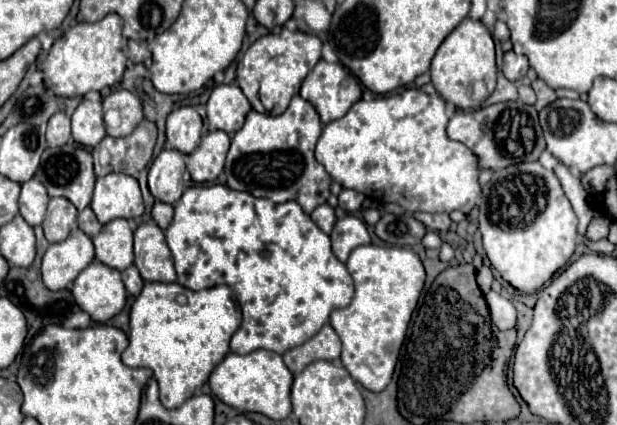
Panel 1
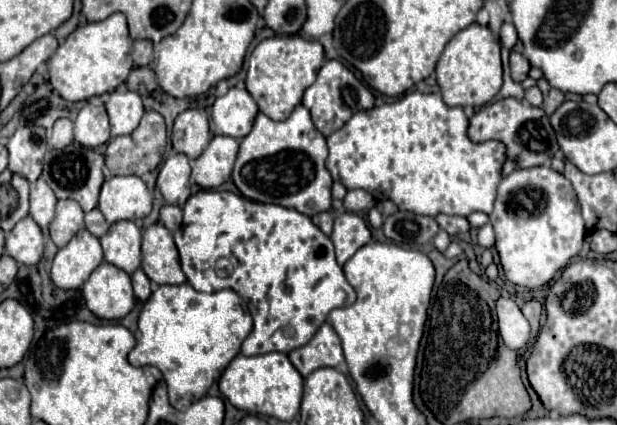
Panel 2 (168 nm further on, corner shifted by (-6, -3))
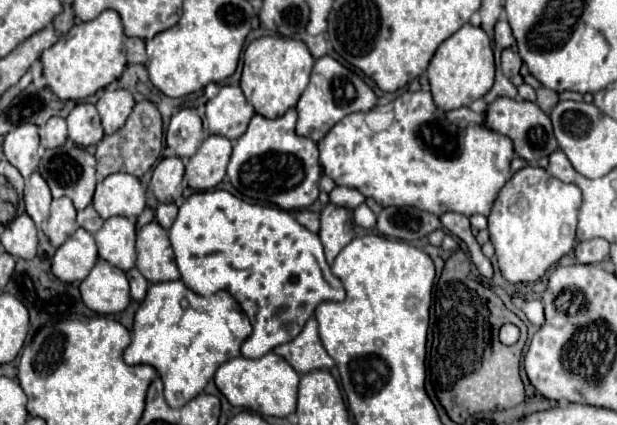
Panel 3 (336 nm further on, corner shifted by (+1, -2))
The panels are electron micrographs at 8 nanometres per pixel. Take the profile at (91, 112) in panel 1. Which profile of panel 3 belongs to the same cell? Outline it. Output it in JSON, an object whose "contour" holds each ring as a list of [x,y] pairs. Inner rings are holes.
{"contour":[[[90,102],[78,104],[68,114],[66,122],[68,122],[68,138],[78,146],[98,144],[98,140],[104,136],[96,106]]]}

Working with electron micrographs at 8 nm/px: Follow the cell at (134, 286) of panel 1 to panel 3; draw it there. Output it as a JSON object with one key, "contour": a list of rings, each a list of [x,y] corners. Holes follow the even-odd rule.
{"contour":[[[136,268],[128,270],[126,276],[128,276],[128,282],[130,282],[130,294],[132,294],[132,298],[134,300],[142,300],[146,296],[146,290],[148,290],[148,280]]]}

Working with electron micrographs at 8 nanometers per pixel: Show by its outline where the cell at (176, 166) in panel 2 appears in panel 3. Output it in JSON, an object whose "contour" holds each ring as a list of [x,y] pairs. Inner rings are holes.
{"contour":[[[170,156],[162,158],[160,164],[152,172],[150,188],[154,196],[160,202],[176,202],[182,198],[182,176],[184,176],[184,164],[180,158]]]}

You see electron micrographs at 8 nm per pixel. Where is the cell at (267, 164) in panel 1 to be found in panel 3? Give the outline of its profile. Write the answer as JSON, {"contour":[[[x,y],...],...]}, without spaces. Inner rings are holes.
{"contour":[[[290,108],[280,118],[264,118],[254,114],[248,130],[236,140],[228,162],[230,184],[252,200],[276,204],[284,210],[308,208],[320,194],[320,160],[318,148],[310,138],[296,134],[296,110]]]}

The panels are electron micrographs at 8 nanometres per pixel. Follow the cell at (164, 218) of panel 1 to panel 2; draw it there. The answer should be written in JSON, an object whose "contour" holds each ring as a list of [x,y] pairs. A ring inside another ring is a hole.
{"contour":[[[163,205],[163,207],[161,207],[161,223],[163,223],[171,233],[175,233],[175,231],[181,227],[181,221],[183,221],[183,211],[181,211],[181,207],[177,207],[177,205]]]}

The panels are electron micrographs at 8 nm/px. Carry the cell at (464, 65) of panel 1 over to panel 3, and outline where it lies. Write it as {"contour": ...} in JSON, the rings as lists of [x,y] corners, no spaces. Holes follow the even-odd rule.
{"contour":[[[464,24],[458,32],[454,32],[438,46],[434,58],[428,64],[426,76],[430,80],[432,98],[440,110],[470,106],[470,102],[482,98],[494,84],[494,54],[490,38],[482,28]]]}

